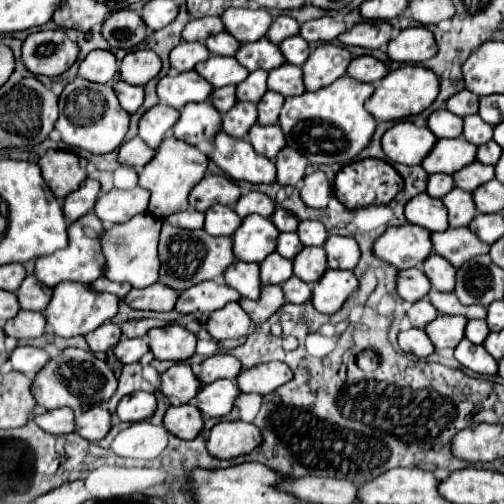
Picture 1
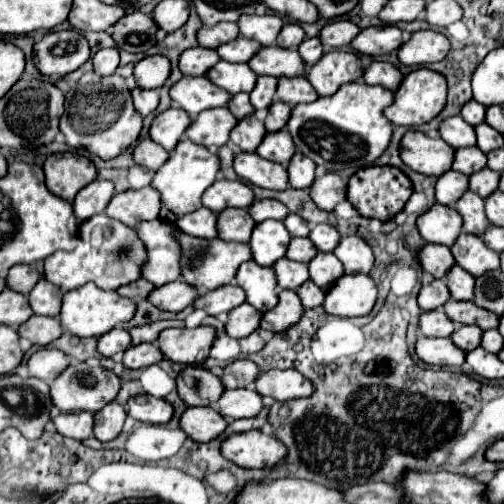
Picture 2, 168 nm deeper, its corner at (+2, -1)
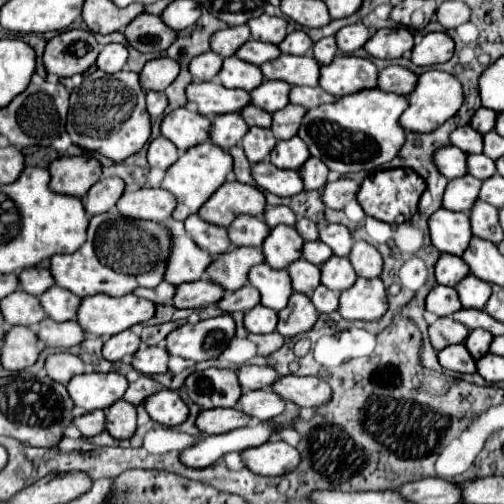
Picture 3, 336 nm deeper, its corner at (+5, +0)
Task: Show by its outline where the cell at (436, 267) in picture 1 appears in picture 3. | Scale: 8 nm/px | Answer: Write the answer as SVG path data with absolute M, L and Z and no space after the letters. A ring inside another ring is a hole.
M467 275L465 279L461 279L461 283L457 283L457 293L459 293L459 301L461 305L473 307L473 309L483 309L483 305L487 303L489 295L491 295L491 287L489 283L477 279L475 275Z

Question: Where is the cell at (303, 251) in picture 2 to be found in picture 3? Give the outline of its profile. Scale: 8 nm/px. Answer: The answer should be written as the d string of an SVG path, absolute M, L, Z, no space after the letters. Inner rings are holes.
M307 241L305 245L303 245L303 259L305 261L309 261L309 263L315 263L315 265L321 265L321 263L325 263L329 257L333 255L333 251L325 245L325 243L321 243L321 241Z

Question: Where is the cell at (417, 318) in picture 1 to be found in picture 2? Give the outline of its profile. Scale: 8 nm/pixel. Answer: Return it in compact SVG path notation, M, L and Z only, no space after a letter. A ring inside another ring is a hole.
M442 308L436 312L424 312L420 316L420 332L428 338L438 338L438 336L452 336L456 330L454 322L444 314Z

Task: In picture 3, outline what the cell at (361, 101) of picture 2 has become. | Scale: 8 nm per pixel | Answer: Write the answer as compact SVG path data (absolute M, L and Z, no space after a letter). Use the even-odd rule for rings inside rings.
M365 89L365 91L357 91L353 95L343 95L333 103L309 109L305 113L305 119L301 121L299 127L299 137L305 141L305 145L309 147L309 153L317 159L321 159L331 171L337 171L341 175L347 173L357 173L357 171L365 171L365 173L375 173L379 171L379 167L387 161L391 161L399 147L405 141L405 129L399 125L399 115L407 109L407 99L403 95L397 93L387 93L381 89Z

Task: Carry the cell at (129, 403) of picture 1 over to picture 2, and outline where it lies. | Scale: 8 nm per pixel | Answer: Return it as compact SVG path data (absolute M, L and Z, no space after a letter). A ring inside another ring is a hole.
M150 394L134 396L132 400L128 400L128 416L132 416L134 420L140 420L140 422L166 424L166 422L170 422L172 414L174 414L174 408L168 400L154 398Z

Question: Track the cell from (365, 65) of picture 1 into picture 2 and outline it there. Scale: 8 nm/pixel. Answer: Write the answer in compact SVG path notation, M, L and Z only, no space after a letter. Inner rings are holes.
M374 62L366 72L364 72L364 82L368 84L378 84L378 86L384 86L388 90L396 90L404 80L404 74L388 64L388 62Z

